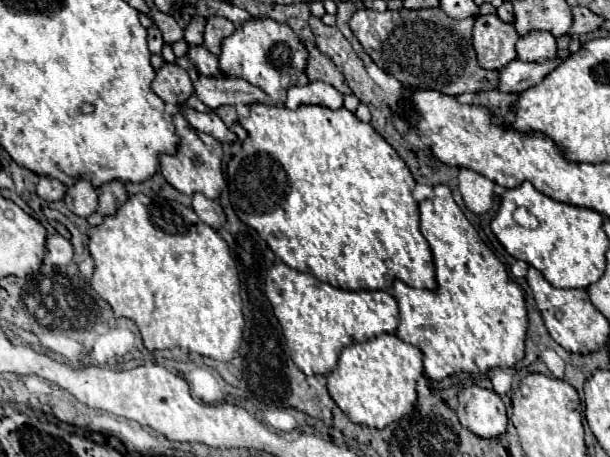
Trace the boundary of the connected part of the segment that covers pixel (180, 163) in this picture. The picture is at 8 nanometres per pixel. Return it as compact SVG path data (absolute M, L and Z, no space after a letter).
M181 113L173 115L173 123L177 129L179 145L177 151L173 155L163 153L159 157L159 171L163 173L163 177L167 179L169 185L173 185L177 191L185 193L185 195L193 195L193 193L203 193L209 199L219 197L221 189L223 189L223 173L221 173L221 143L211 139L211 137L201 137L197 131L193 131L193 127L189 127L189 123L185 123L185 117Z

